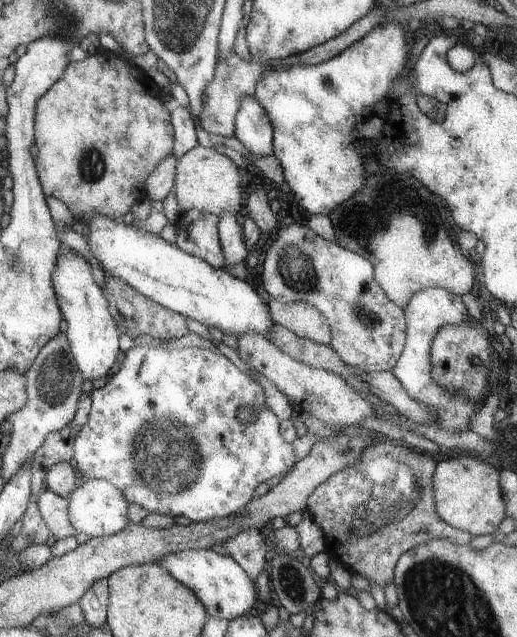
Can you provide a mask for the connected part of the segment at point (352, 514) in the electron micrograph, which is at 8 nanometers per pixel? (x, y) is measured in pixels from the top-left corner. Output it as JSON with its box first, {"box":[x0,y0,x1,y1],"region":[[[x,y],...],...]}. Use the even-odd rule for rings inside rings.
{"box":[305,438,476,588],"region":[[[378,438],[347,469],[325,479],[307,499],[305,511],[321,527],[326,537],[325,553],[328,558],[339,561],[352,574],[359,574],[370,583],[385,588],[394,582],[396,564],[413,547],[437,539],[468,545],[476,537],[448,525],[438,514],[434,499],[435,472],[435,461],[431,457],[407,449],[407,445],[401,442]]]}

